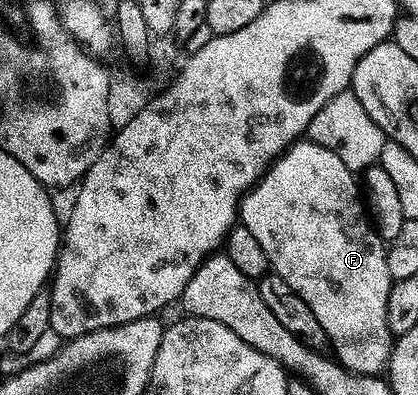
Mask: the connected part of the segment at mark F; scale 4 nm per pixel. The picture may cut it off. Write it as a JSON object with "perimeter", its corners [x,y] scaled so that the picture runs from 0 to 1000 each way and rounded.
{"perimeter":[[[718,352],[641,428],[639,441],[620,456],[617,468],[584,496],[577,511],[577,570],[589,577],[605,603],[615,605],[627,635],[639,648],[646,678],[656,699],[682,706],[730,767],[739,767],[739,787],[758,797],[758,818],[778,838],[789,881],[801,881],[799,901],[811,922],[823,924],[837,944],[873,949],[876,954],[902,954],[928,942],[935,922],[935,889],[940,881],[940,856],[931,838],[931,757],[935,754],[935,727],[940,719],[926,663],[928,623],[919,618],[914,603],[897,585],[897,572],[880,542],[880,524],[864,496],[864,468],[852,441],[840,438],[835,423],[794,380],[782,380],[761,362],[742,352]]]}

